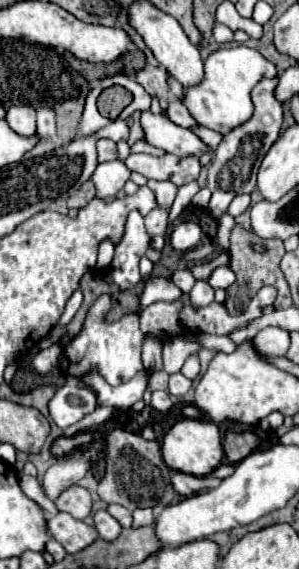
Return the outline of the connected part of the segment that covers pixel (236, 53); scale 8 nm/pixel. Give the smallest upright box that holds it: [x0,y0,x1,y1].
[181,45,277,135]

